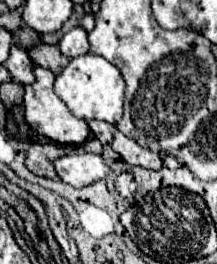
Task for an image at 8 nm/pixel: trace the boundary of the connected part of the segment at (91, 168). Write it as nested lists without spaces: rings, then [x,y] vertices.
[[[78,154],[78,156],[62,156],[54,162],[58,176],[74,186],[84,188],[92,182],[102,180],[108,174],[108,166],[98,154]]]

